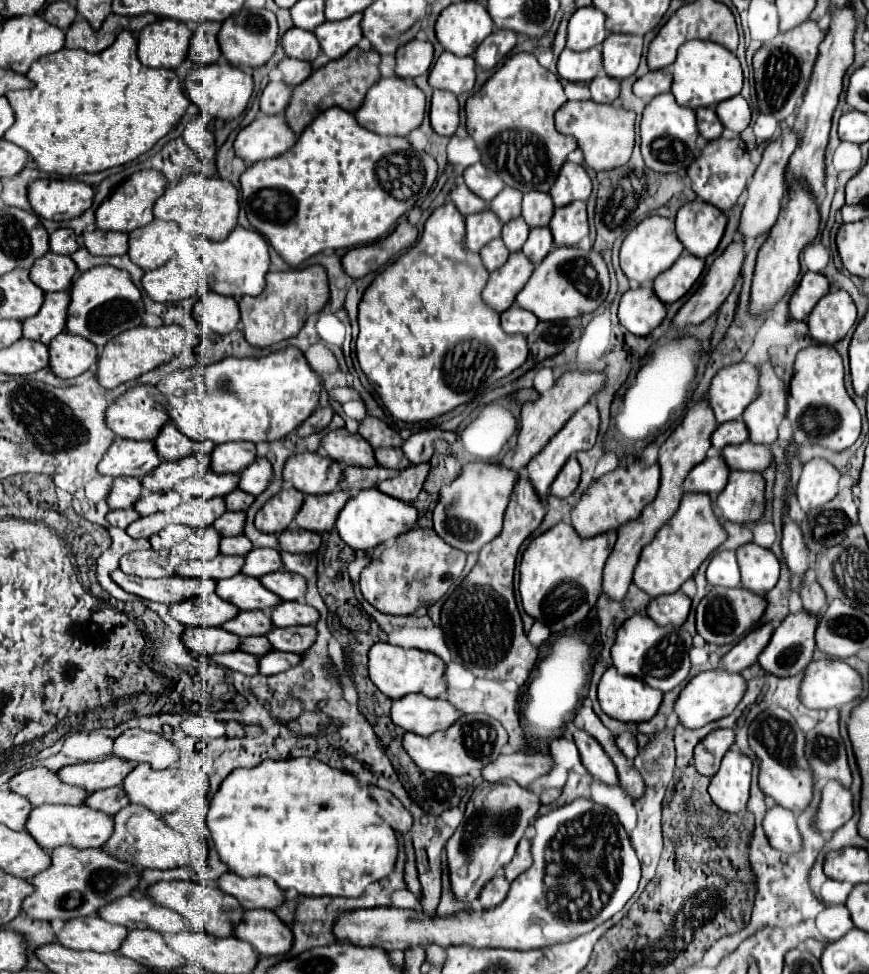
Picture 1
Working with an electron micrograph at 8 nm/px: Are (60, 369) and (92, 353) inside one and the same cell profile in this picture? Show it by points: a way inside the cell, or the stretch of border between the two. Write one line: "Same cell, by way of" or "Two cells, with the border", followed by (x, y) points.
Same cell, by way of (63, 364)

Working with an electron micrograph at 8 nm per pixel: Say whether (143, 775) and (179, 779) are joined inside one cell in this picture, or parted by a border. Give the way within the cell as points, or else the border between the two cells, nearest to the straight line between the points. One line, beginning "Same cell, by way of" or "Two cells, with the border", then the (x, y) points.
Same cell, by way of (139, 783)

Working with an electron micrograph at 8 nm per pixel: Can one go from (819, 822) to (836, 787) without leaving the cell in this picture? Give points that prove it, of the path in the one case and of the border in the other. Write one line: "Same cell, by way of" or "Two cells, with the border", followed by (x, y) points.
Same cell, by way of (826, 812)

